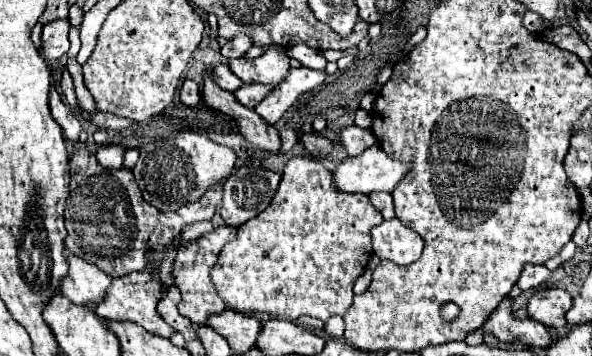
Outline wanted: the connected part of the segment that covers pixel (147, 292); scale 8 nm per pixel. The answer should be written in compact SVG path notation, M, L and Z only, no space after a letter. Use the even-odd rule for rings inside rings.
M195 222L195 224L189 224L181 230L179 238L173 240L173 244L167 248L163 260L159 260L157 256L149 251L147 257L149 264L143 272L131 272L127 276L121 276L121 278L115 278L113 284L109 286L109 292L107 292L107 298L97 304L95 312L99 318L103 320L119 320L119 322L135 322L139 326L143 326L147 332L151 334L157 334L161 338L171 338L175 334L175 330L157 314L157 302L161 300L165 288L171 288L173 286L173 260L175 260L175 254L177 254L177 248L179 246L185 246L193 240L199 240L203 234L211 232L211 222ZM156 268L157 272L153 272L152 269Z

